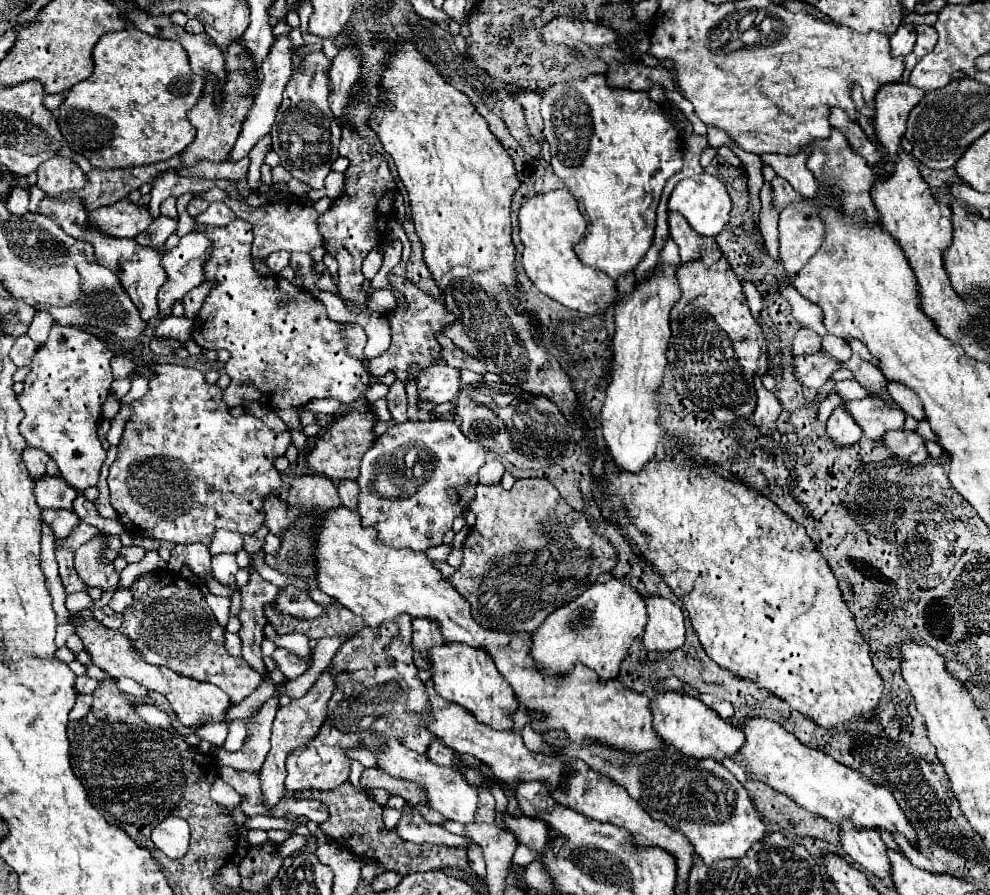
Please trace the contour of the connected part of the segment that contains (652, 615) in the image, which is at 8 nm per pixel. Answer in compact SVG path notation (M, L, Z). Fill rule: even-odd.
M647 598L649 622L645 626L643 644L647 650L673 652L685 644L685 614L667 598Z

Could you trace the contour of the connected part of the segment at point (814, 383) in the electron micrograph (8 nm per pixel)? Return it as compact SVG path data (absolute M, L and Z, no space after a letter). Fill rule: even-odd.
M829 354L823 356L799 356L793 358L793 376L795 380L809 390L819 390L829 376L839 368L839 360Z

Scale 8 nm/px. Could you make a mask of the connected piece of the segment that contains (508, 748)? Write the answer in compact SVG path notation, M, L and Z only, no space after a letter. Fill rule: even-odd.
M431 680L425 686L427 686L429 702L431 702L431 708L433 708L433 716L435 716L435 722L429 724L429 730L445 746L453 748L455 752L477 756L481 762L485 762L485 764L491 766L495 778L499 782L503 782L501 786L505 788L505 796L508 799L507 811L509 814L517 817L522 815L518 802L514 797L515 788L521 782L531 782L531 780L548 781L550 786L555 786L555 788L561 784L563 774L565 774L565 764L561 760L527 750L525 744L523 744L523 740L521 740L521 736L517 732L497 732L497 730L487 728L485 724L479 724L469 712L455 712L457 708L453 704L447 704L447 700L439 698L439 694L435 692Z

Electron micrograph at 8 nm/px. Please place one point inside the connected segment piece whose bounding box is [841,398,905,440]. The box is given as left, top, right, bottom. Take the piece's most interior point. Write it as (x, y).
(874, 421)

